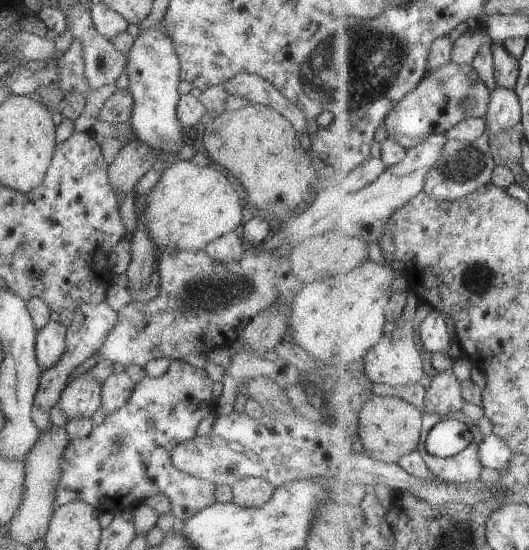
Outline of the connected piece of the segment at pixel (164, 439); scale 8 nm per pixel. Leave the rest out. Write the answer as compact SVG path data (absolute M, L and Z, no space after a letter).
M181 359L170 361L167 370L159 376L146 374L144 378L135 383L133 392L121 408L107 414L101 424L94 426L87 436L73 440L63 450L61 464L59 464L61 476L59 476L59 484L55 486L53 506L58 507L68 502L83 501L101 513L113 513L117 510L131 510L153 494L165 494L169 500L171 514L176 523L181 524L199 512L201 508L214 503L215 485L177 470L170 460L173 448L185 440L195 438L197 424L202 419L213 415L215 401L211 396L211 385L212 381L207 377L205 370L199 370Z

